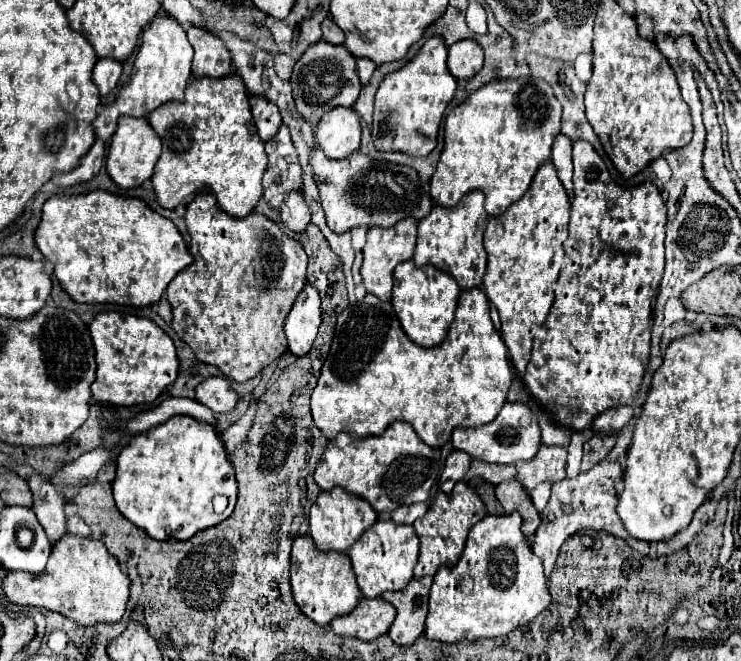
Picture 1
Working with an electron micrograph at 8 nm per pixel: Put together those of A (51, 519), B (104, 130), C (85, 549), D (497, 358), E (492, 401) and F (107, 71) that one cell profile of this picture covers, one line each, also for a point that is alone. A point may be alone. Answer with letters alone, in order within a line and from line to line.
A
B
C
D E
F

